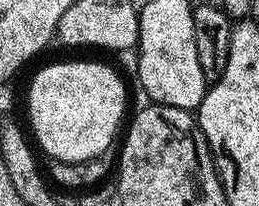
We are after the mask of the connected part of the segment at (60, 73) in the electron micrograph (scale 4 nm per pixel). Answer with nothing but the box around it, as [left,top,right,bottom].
[28,62,127,162]

